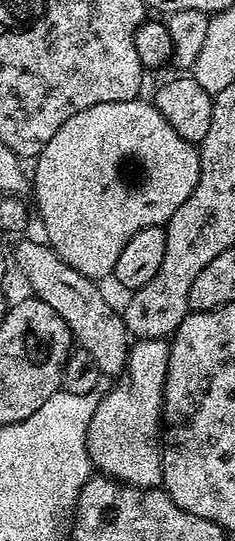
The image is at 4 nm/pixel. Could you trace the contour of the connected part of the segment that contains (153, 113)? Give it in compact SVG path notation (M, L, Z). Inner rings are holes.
M138 98L127 102L103 102L99 106L91 106L91 110L79 110L75 118L67 118L67 122L59 126L55 138L51 138L47 146L43 146L43 150L35 157L34 164L37 165L31 168L31 197L33 196L32 203L35 205L36 215L37 212L41 215L41 224L45 227L44 239L72 270L77 270L79 274L98 282L105 276L113 275L115 262L119 262L119 254L123 254L123 246L127 246L127 242L131 242L131 238L135 238L139 230L168 224L171 214L175 214L175 210L179 210L179 206L183 206L183 202L191 198L191 190L195 190L195 182L199 182L201 153L198 145L187 142L187 138L179 138L179 134L171 130L167 118L163 118L163 114L159 114L159 110L148 99Z

